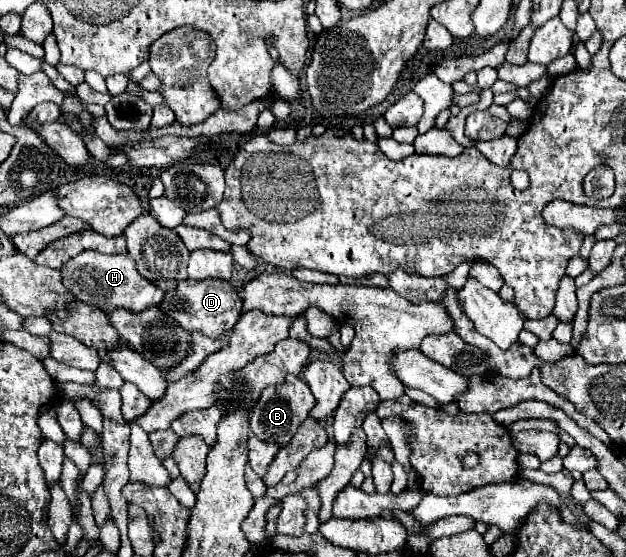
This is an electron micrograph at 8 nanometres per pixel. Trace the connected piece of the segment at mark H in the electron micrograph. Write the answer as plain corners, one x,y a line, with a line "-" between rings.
83,250
73,260
89,260
89,264
83,268
77,268
77,270
69,270
67,276
63,276
65,288
69,288
69,292
75,294
81,302
97,306
107,314
113,312
115,308
125,308
133,314
139,314
147,308
155,306
155,302
161,302
161,298
163,298
161,288
157,288
149,280
141,278
141,274
137,274
135,262
133,262
133,258
129,258
129,254
105,256
105,254
99,254
93,250

